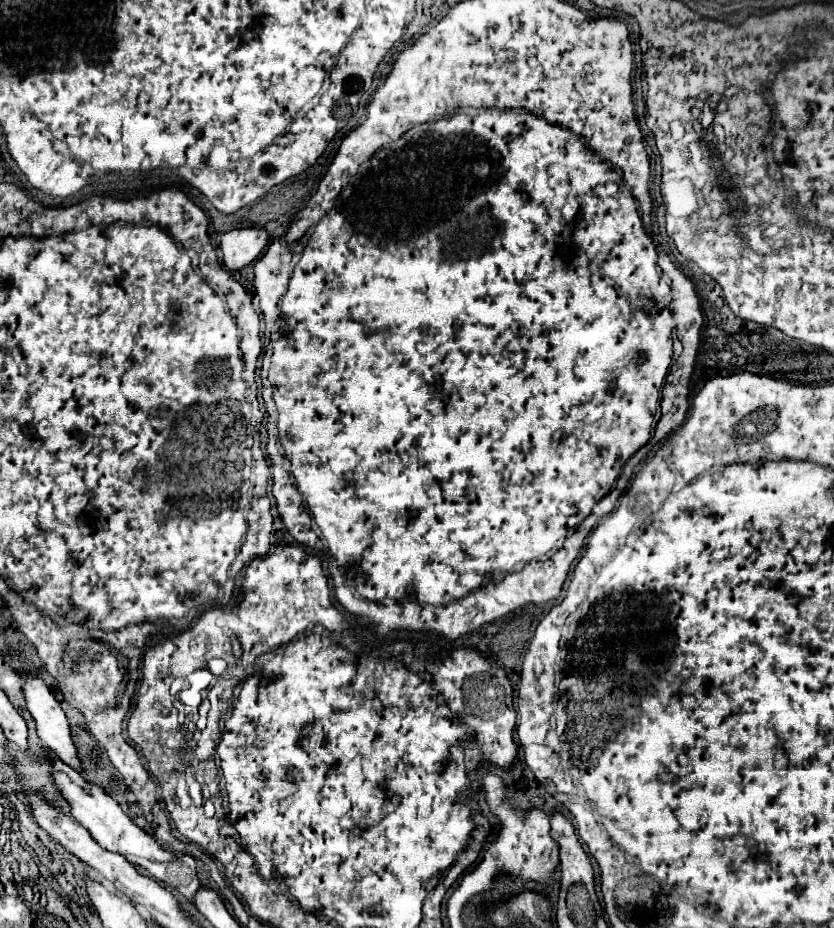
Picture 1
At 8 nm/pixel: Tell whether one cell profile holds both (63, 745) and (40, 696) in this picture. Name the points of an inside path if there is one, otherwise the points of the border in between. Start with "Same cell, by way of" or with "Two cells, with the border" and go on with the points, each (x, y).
Same cell, by way of (48, 721)

